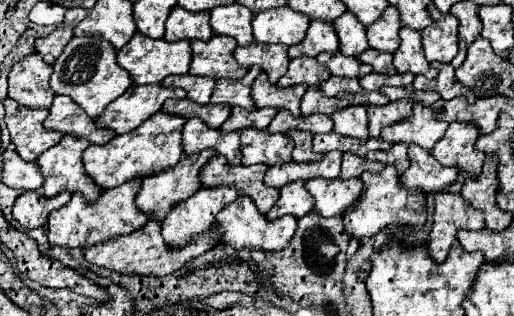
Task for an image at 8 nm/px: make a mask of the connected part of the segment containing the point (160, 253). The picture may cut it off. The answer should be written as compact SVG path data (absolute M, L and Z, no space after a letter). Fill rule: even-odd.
M150 219L144 227L140 227L138 231L132 231L130 235L120 235L114 239L104 241L104 245L96 245L96 247L88 247L86 259L98 267L106 267L110 271L116 273L128 273L128 275L154 275L154 277L164 277L174 273L176 269L180 269L186 261L198 257L200 253L208 251L214 247L214 243L218 243L220 235L216 235L216 225L210 227L208 231L196 235L186 247L182 249L172 249L168 243L164 243L162 233L160 233L162 223L156 219Z

